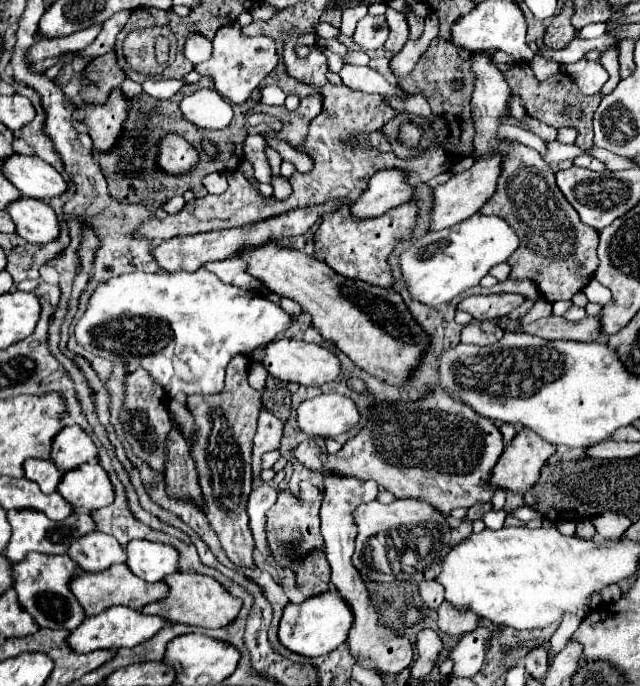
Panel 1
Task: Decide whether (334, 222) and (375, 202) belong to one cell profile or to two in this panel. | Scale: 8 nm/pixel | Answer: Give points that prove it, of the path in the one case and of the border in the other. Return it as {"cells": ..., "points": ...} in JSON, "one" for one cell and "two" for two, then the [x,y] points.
{"cells":"two","points":[[351,202],[350,215],[356,221],[379,217],[389,210],[411,202]]}

